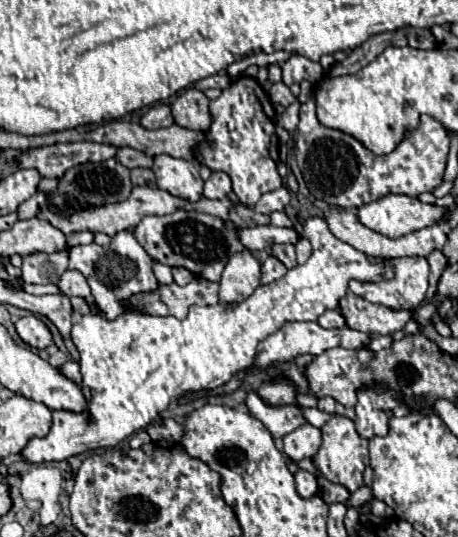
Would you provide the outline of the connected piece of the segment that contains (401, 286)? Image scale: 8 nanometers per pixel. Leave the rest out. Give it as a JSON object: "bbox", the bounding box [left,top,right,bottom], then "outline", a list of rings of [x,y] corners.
{"bbox":[348,257,430,311],"outline":[[[400,257],[400,259],[390,259],[388,265],[394,267],[392,281],[384,281],[384,283],[350,281],[350,285],[348,285],[350,291],[370,303],[390,307],[392,311],[416,311],[422,305],[422,301],[426,297],[426,289],[428,289],[428,275],[430,275],[428,261],[424,257]]]}

